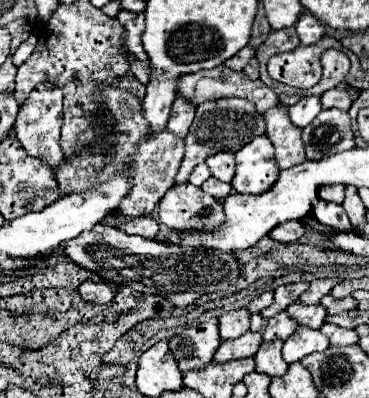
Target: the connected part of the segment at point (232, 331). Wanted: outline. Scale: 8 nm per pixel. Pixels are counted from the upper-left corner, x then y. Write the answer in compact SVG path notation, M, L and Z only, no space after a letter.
M246 308L226 312L220 316L220 336L222 340L240 338L250 330L250 312Z

